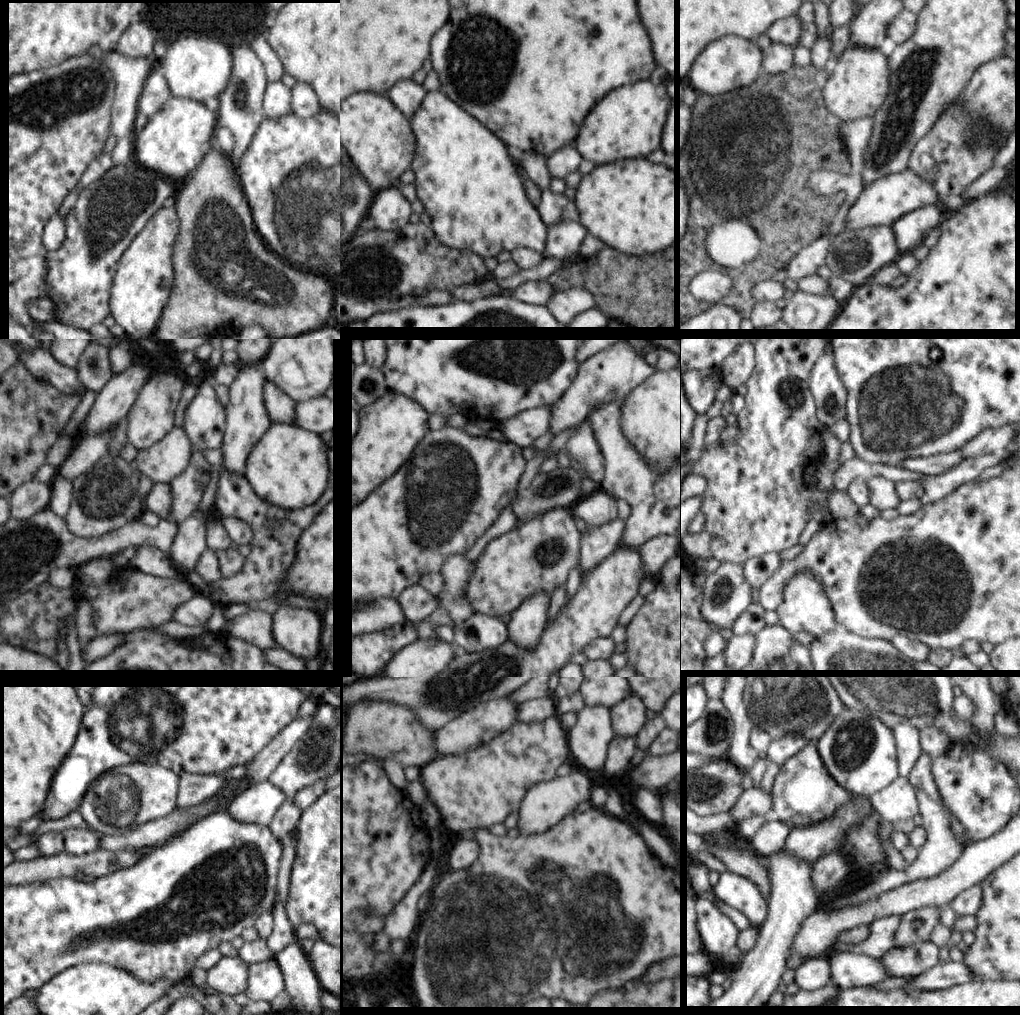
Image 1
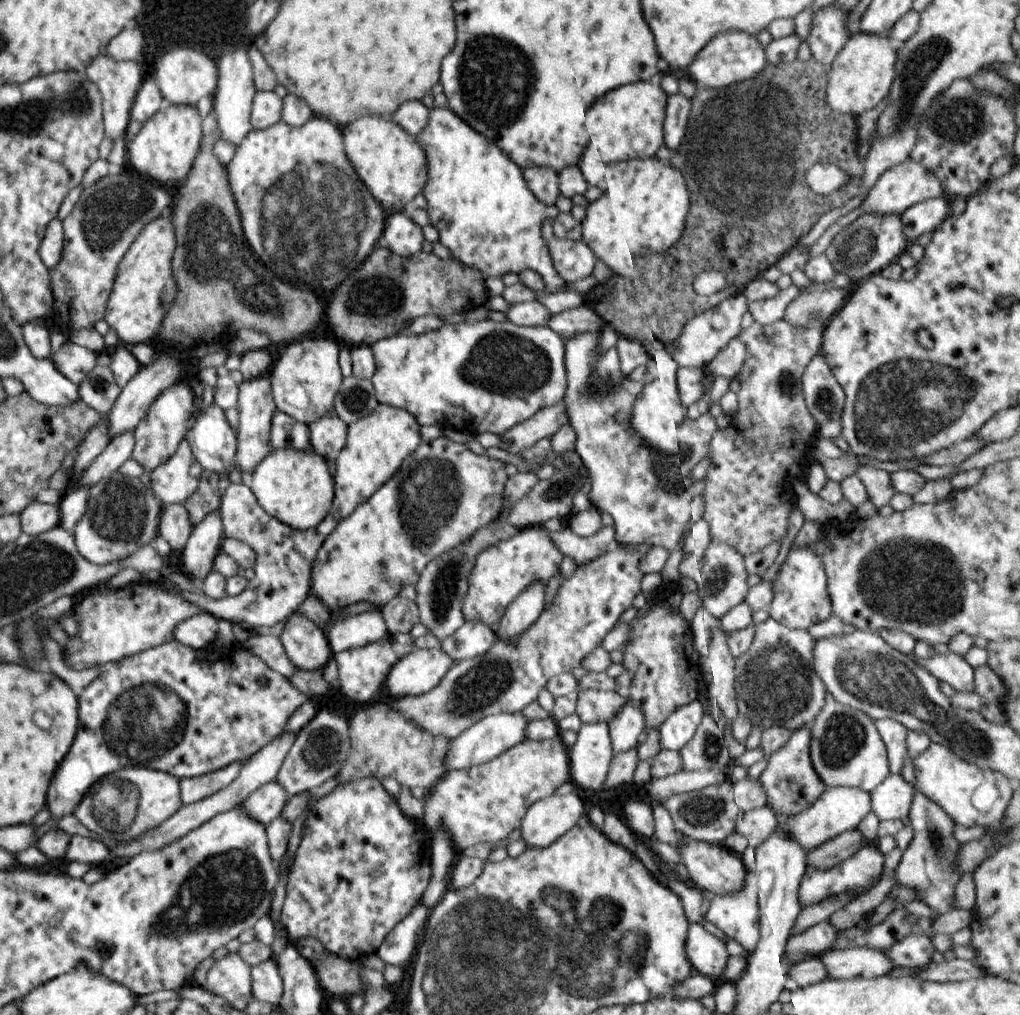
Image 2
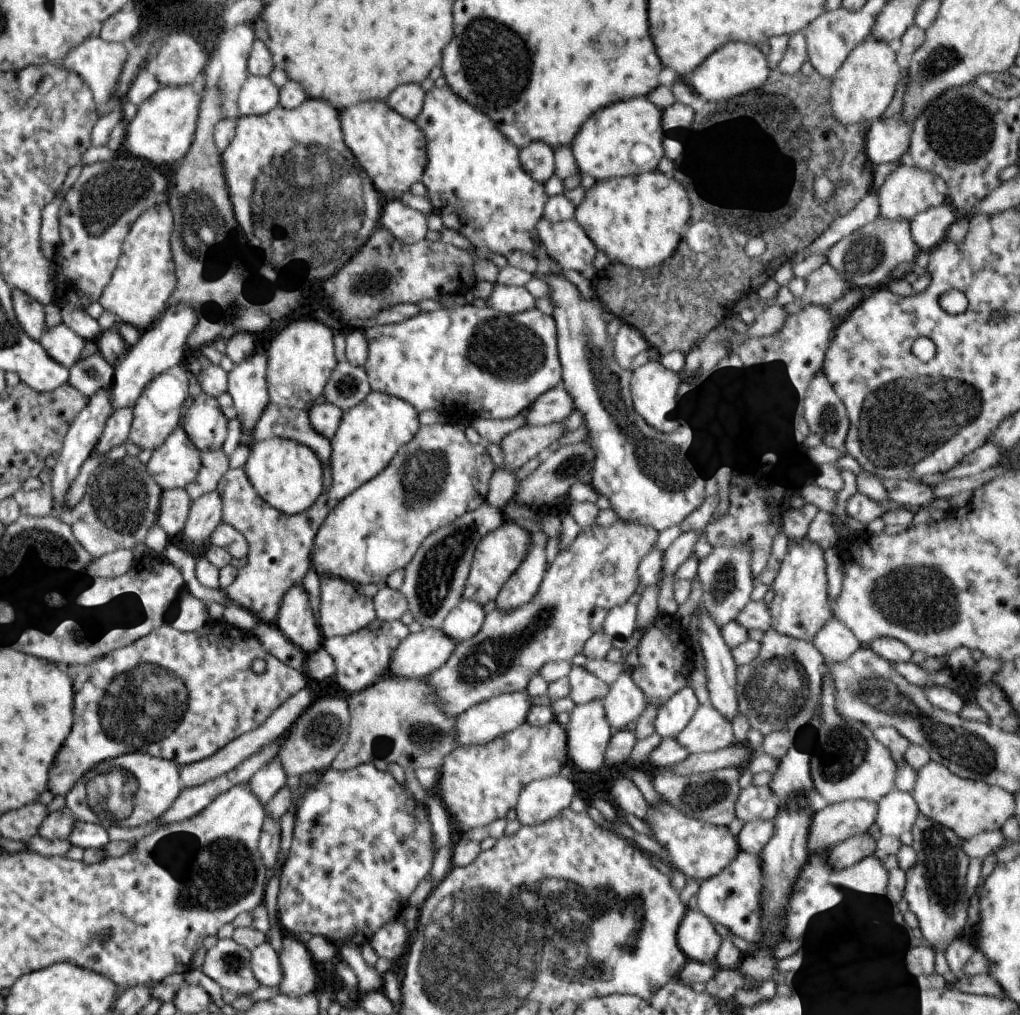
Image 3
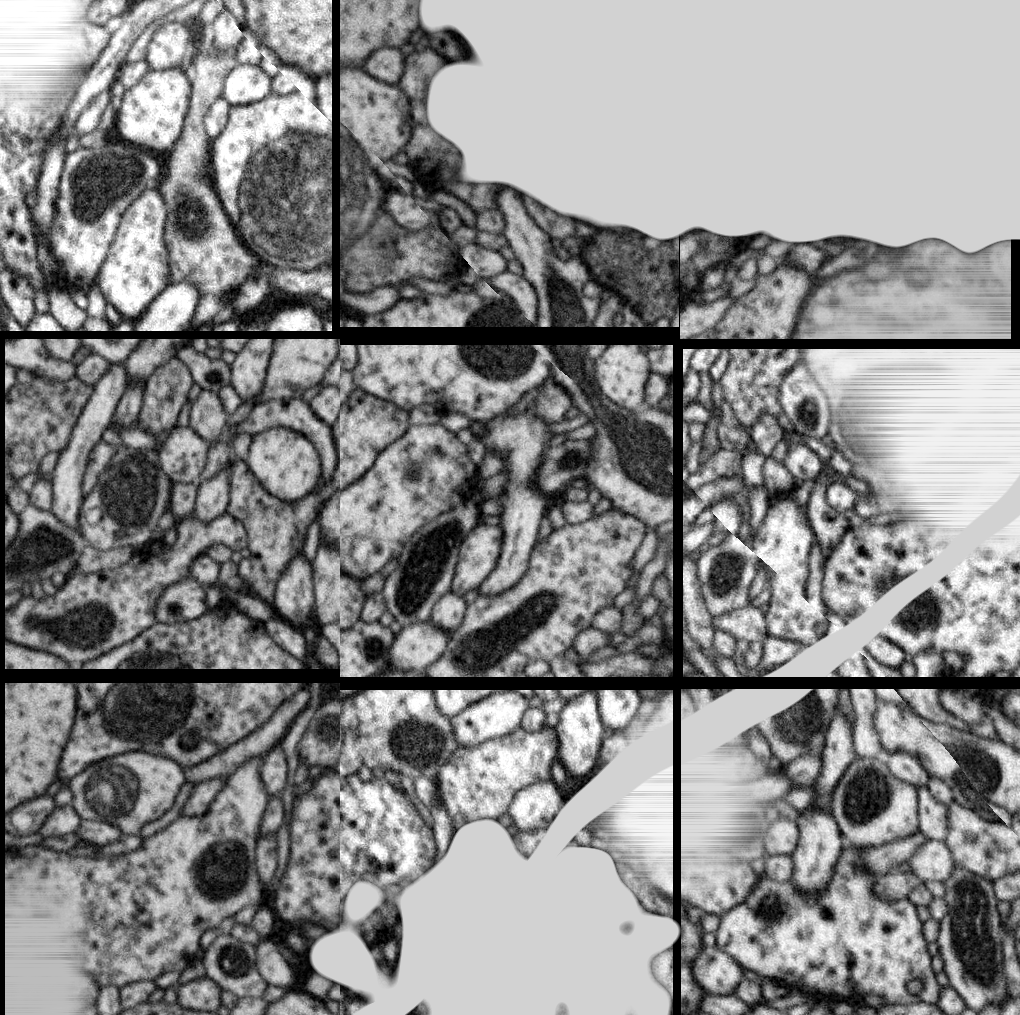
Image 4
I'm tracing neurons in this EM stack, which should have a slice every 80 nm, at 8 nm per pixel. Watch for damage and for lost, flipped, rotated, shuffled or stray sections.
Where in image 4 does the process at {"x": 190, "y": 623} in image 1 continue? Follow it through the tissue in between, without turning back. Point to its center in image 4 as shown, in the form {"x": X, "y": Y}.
{"x": 185, "y": 601}

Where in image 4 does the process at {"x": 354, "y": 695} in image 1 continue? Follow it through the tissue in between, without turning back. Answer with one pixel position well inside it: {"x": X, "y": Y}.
{"x": 577, "y": 570}

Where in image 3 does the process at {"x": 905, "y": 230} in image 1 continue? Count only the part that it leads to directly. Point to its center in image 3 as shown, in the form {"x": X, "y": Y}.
{"x": 928, "y": 230}

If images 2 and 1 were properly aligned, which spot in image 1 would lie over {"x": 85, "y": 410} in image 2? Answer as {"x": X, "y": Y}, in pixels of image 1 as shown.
{"x": 75, "y": 390}

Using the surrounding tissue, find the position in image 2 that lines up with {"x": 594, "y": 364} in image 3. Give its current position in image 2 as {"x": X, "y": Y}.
{"x": 597, "y": 377}

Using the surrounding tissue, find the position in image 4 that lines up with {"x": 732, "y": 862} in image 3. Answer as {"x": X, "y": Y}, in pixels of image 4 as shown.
{"x": 754, "y": 898}

